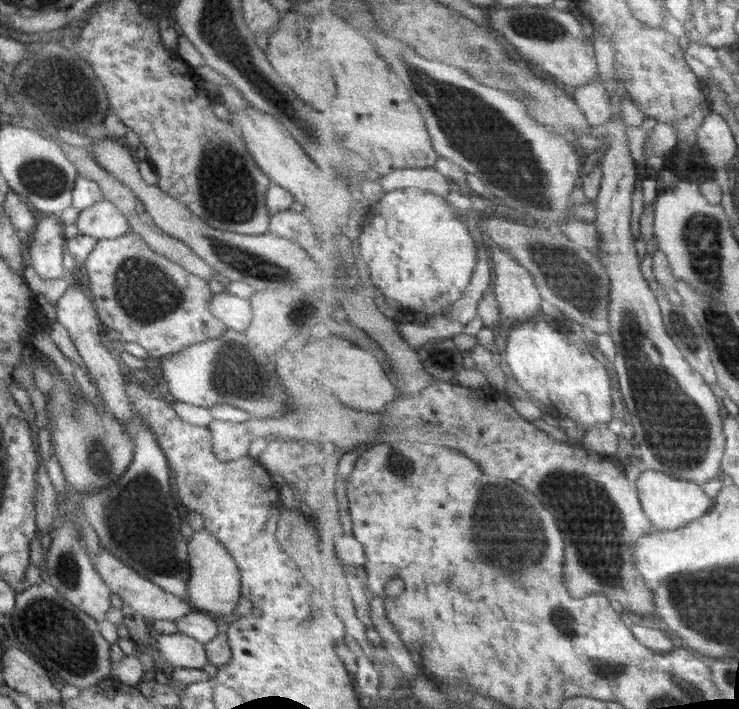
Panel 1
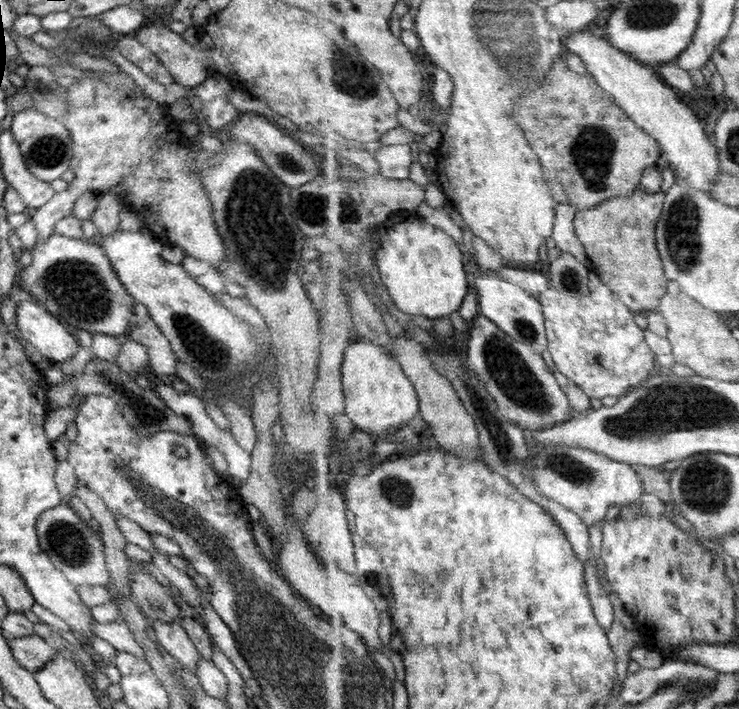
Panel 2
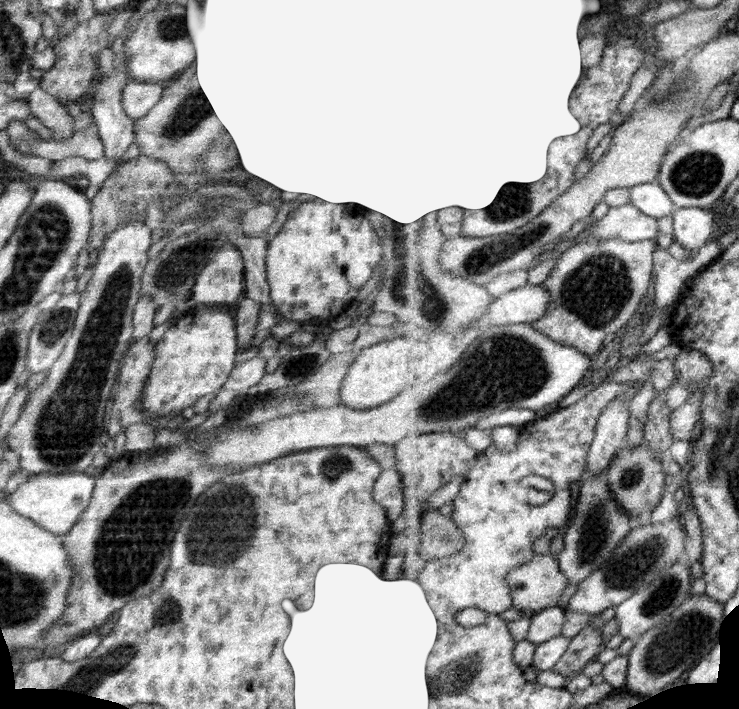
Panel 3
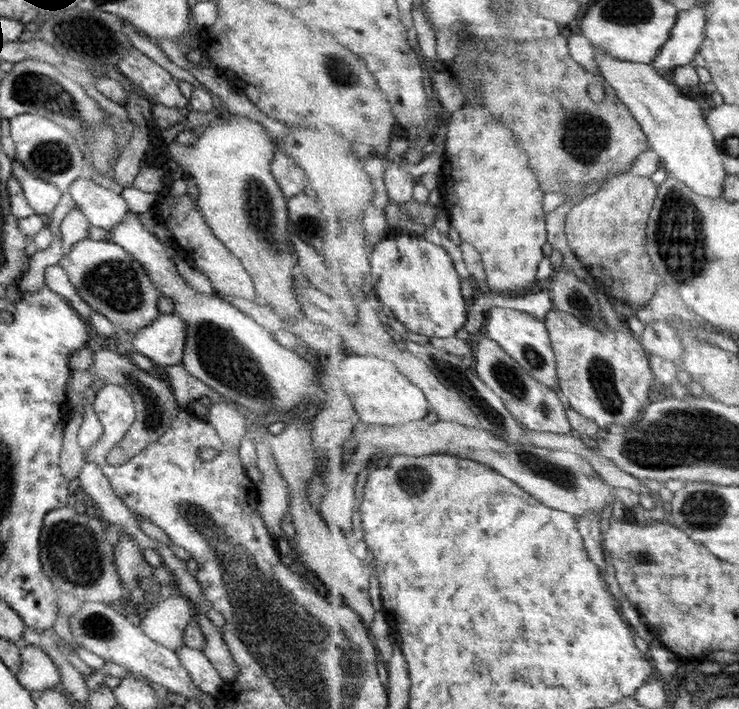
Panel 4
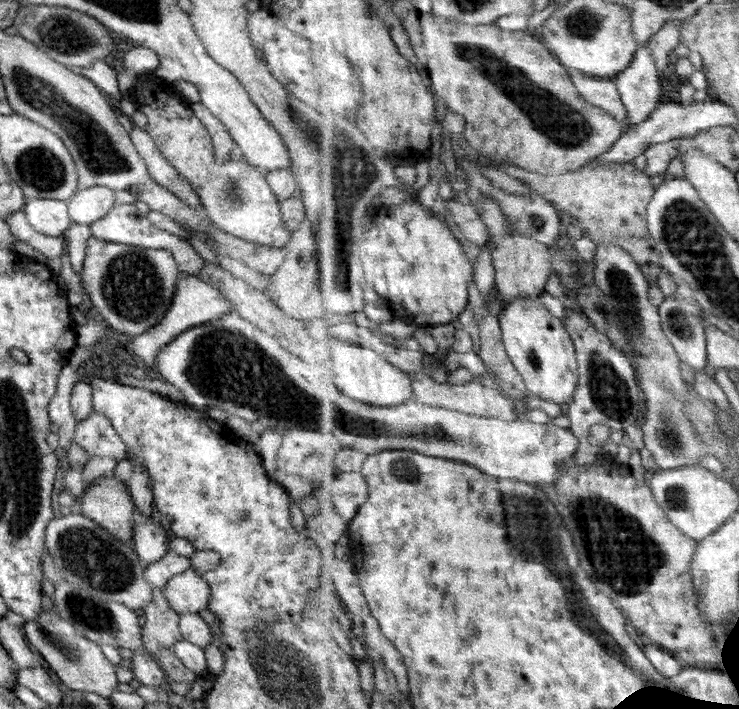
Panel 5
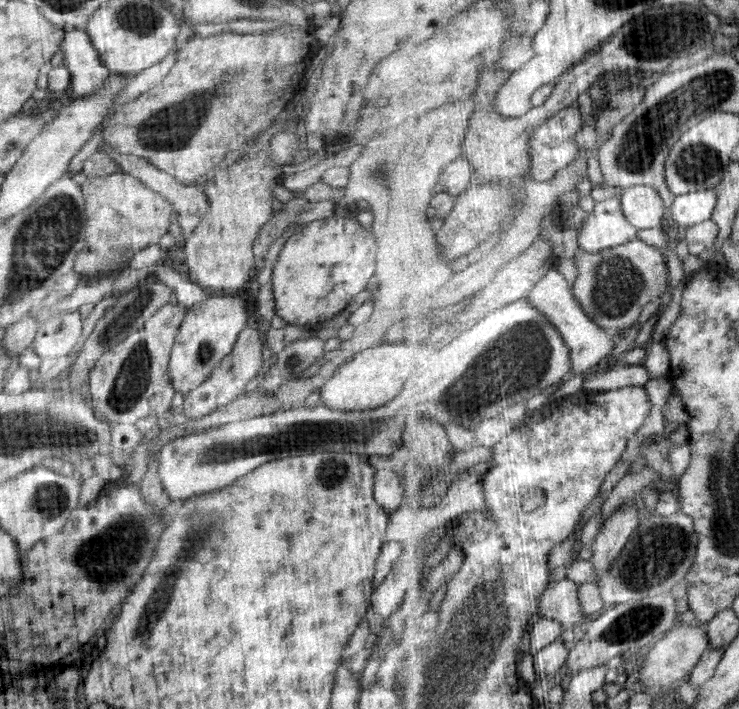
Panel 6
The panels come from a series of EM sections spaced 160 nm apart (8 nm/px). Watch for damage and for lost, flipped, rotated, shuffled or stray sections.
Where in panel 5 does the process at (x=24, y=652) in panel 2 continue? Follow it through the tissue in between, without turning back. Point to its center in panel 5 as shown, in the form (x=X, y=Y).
(x=75, y=661)

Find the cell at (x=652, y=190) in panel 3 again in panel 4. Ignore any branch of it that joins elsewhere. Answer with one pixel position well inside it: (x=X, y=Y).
(x=105, y=211)

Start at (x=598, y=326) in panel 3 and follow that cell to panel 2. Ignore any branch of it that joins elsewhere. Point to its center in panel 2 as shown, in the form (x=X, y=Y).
(x=69, y=277)

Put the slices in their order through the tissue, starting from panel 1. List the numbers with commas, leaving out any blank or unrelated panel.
1, 3, 5, 6, 4, 2

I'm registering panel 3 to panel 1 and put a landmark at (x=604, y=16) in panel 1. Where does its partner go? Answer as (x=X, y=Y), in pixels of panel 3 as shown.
(x=134, y=16)

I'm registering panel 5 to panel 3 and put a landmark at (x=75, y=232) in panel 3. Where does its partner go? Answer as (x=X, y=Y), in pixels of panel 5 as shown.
(x=663, y=232)

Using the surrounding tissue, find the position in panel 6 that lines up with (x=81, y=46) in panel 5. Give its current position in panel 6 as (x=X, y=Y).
(x=657, y=46)

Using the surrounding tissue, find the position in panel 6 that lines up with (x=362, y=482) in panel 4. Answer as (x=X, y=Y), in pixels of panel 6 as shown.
(x=385, y=479)

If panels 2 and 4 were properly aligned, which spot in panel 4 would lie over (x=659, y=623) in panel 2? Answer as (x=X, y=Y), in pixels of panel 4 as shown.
(x=676, y=624)

